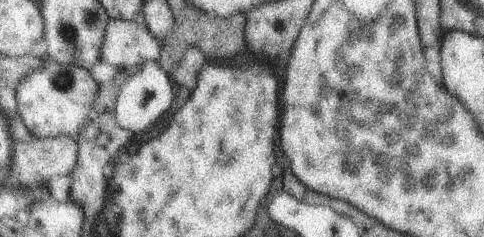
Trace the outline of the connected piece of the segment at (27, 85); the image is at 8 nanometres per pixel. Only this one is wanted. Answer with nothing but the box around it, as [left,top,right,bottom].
[16,60,99,139]

